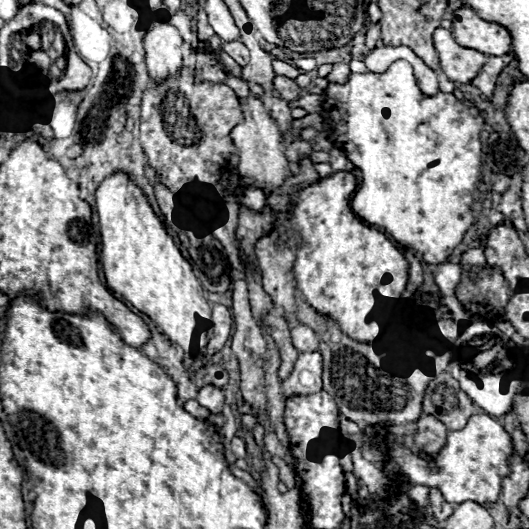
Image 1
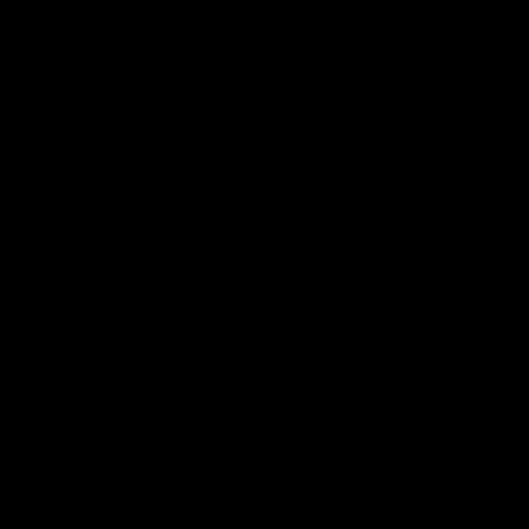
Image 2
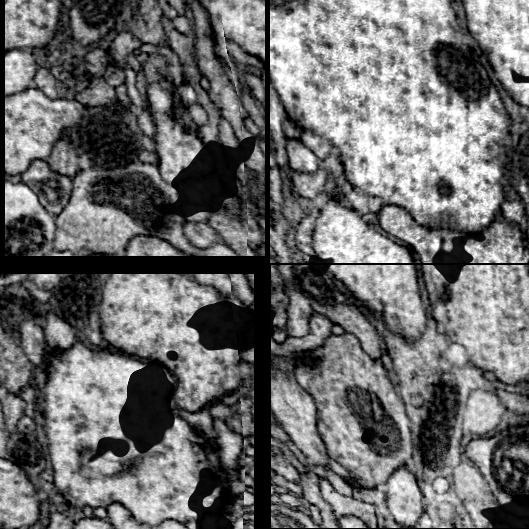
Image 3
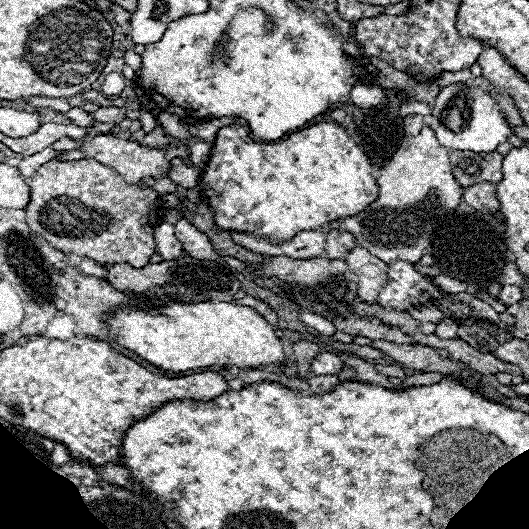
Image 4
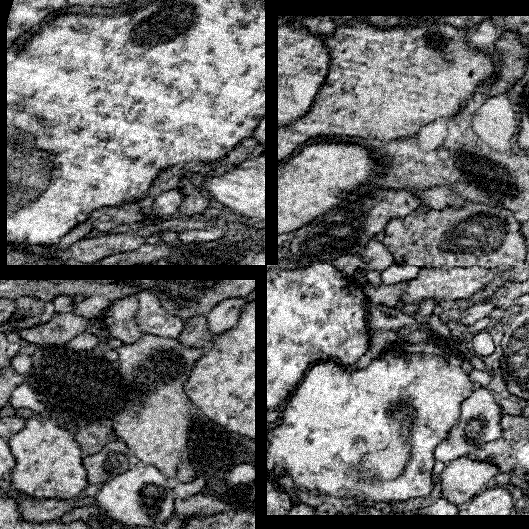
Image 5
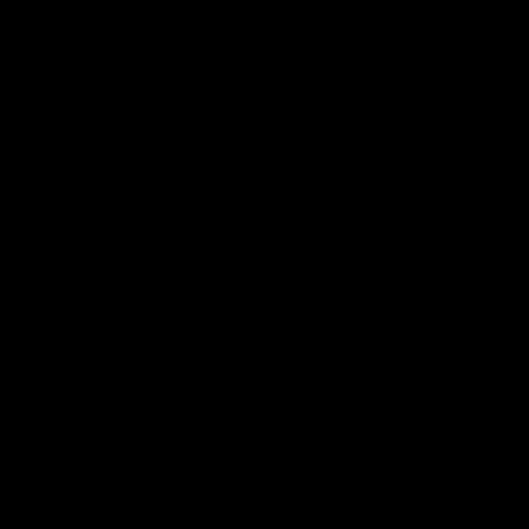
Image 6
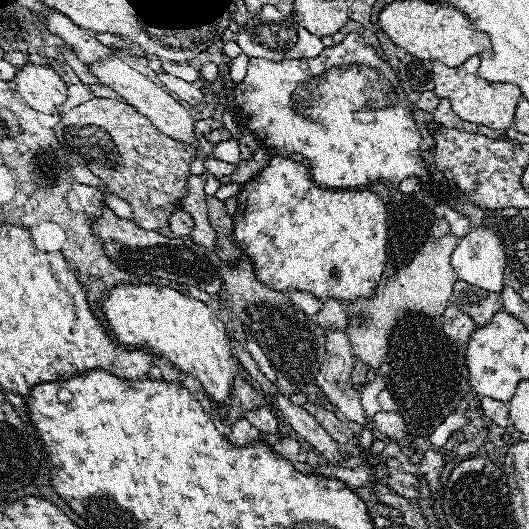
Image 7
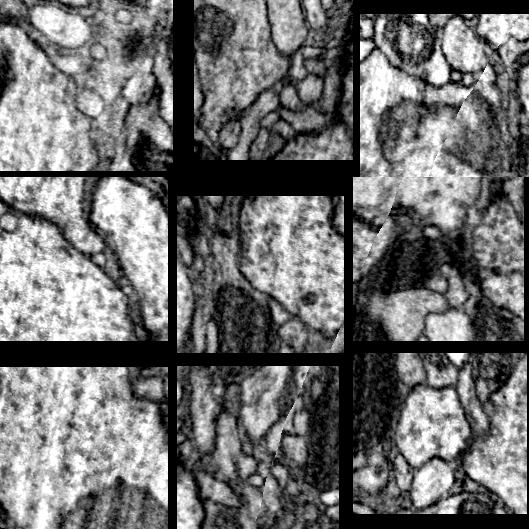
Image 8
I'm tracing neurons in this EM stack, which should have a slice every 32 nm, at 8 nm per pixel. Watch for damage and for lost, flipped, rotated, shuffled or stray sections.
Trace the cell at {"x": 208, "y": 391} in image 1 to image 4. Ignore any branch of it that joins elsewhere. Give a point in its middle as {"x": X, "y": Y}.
{"x": 327, "y": 363}

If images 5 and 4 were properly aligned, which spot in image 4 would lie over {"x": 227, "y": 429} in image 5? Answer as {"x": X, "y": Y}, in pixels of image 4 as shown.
{"x": 356, "y": 143}

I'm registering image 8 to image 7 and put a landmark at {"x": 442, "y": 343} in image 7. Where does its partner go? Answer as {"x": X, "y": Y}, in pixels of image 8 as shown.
{"x": 387, "y": 373}

